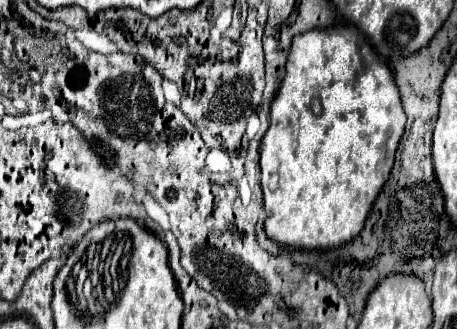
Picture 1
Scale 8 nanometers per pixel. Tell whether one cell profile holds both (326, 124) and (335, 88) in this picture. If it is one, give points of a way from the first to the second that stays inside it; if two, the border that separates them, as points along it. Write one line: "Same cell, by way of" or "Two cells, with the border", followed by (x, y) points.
Same cell, by way of (332, 106)

